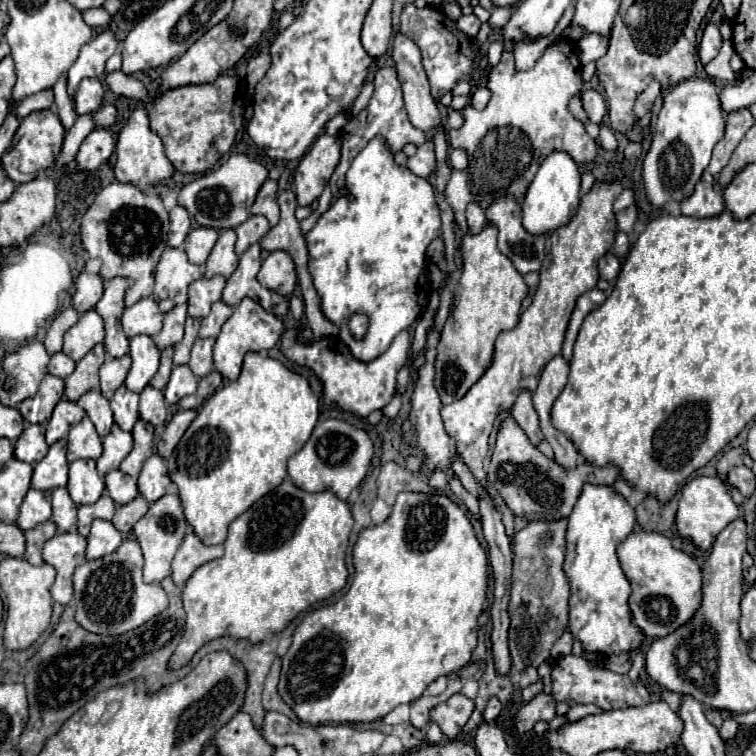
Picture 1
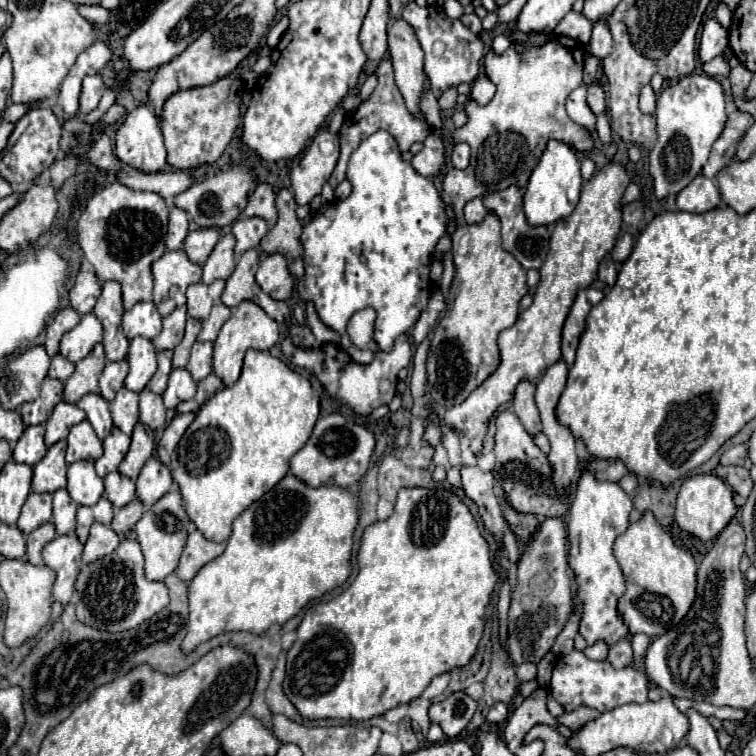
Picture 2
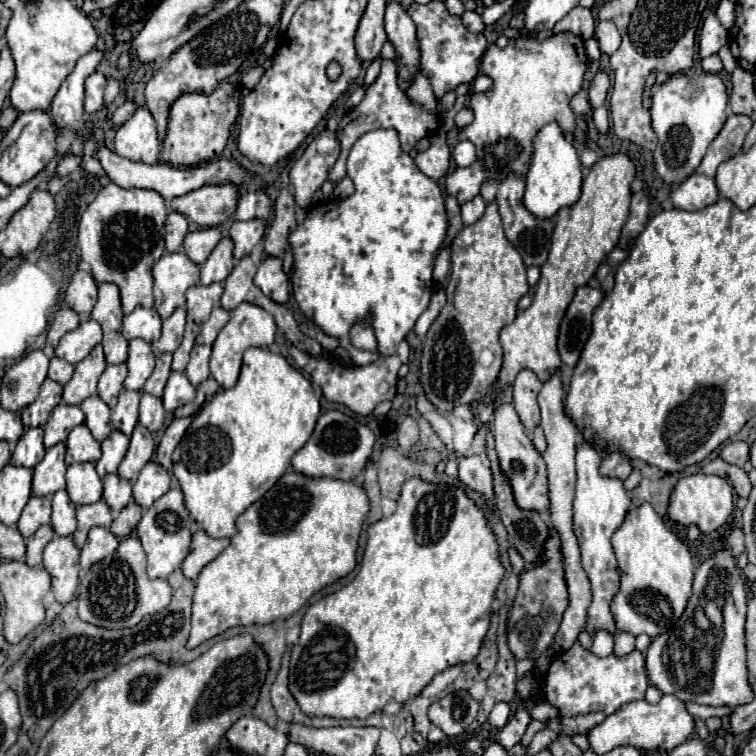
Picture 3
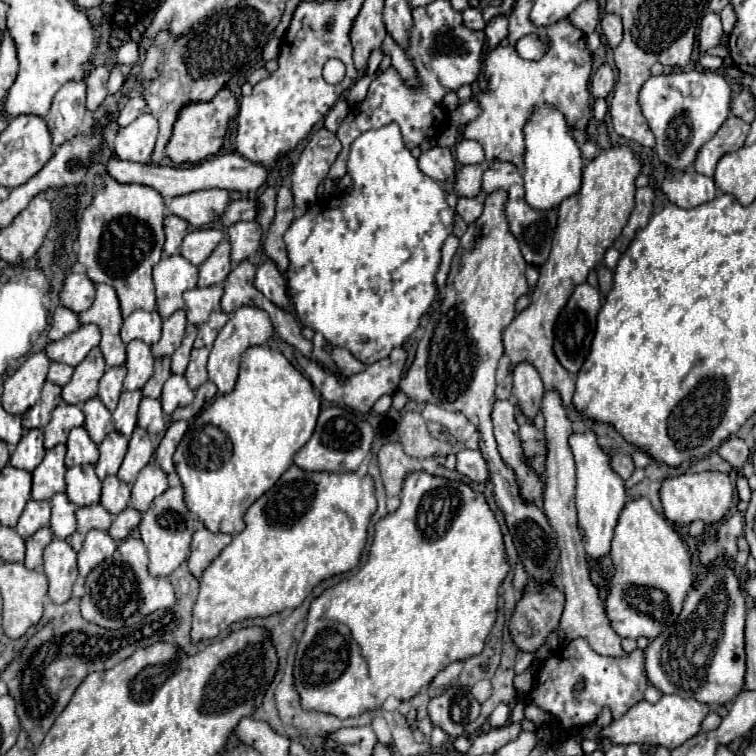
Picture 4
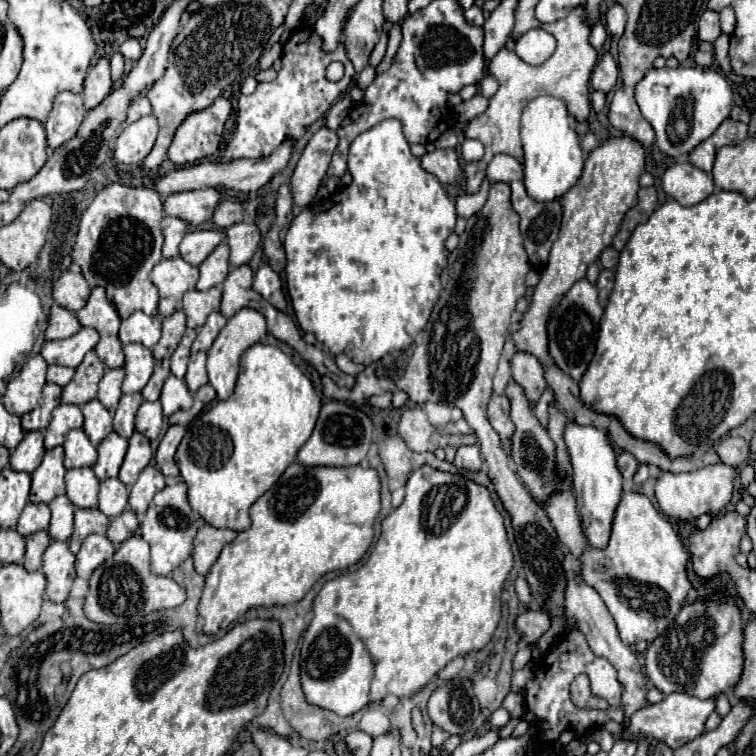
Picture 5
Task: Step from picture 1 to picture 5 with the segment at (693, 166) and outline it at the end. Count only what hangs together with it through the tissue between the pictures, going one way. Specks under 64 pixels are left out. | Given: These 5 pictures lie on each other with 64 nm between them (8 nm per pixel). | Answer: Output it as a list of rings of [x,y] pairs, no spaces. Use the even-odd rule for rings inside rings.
[[[664,66],[648,68],[644,78],[636,84],[636,102],[642,116],[656,132],[658,148],[666,156],[682,160],[702,140],[710,138],[712,132],[730,116],[734,94],[728,80],[716,70]]]

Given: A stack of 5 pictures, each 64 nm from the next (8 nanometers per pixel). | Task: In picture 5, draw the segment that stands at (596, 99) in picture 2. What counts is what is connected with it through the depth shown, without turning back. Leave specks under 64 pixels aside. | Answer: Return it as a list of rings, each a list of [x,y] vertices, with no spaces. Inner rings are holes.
[[[606,52],[598,60],[598,64],[592,72],[592,80],[590,80],[592,88],[600,90],[600,92],[610,92],[616,84],[616,78],[618,78],[618,64],[616,64],[614,56],[610,52]]]

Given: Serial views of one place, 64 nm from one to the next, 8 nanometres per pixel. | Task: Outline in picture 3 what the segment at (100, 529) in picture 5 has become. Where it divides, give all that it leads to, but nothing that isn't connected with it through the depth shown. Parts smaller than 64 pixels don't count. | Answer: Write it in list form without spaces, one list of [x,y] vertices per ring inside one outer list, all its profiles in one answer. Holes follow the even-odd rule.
[[[100,500],[96,504],[88,504],[88,506],[78,506],[76,518],[78,518],[78,528],[74,532],[74,544],[78,548],[84,546],[88,530],[92,526],[110,528],[110,524],[112,524],[112,512],[110,512],[110,508],[106,506],[104,500]]]

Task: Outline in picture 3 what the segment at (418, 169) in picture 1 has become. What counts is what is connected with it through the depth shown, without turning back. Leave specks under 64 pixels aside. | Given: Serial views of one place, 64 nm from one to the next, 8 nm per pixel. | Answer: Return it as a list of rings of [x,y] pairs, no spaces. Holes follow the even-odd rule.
[[[458,96],[452,110],[440,114],[440,128],[432,135],[432,146],[426,152],[418,152],[416,166],[432,180],[438,180],[446,176],[450,168],[450,150],[446,144],[447,131],[454,127],[454,116],[459,112],[466,102],[466,96]]]

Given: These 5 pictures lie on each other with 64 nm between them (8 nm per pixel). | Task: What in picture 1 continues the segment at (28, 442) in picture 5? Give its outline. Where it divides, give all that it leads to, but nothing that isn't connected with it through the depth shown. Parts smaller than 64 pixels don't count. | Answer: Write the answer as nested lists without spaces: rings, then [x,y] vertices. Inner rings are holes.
[[[30,424],[22,432],[22,436],[14,444],[14,458],[36,464],[44,458],[44,452],[48,452],[48,444],[44,440],[46,426],[44,424]]]

